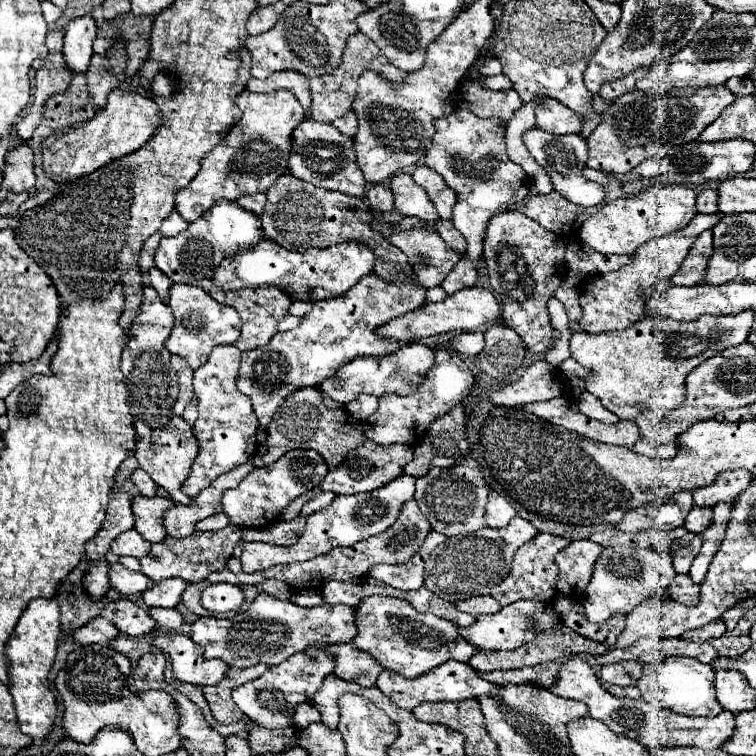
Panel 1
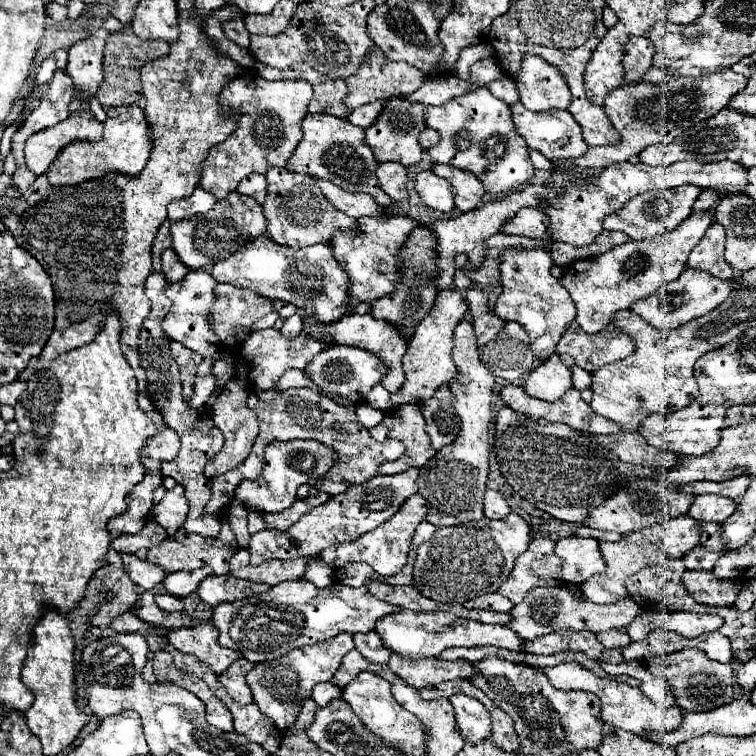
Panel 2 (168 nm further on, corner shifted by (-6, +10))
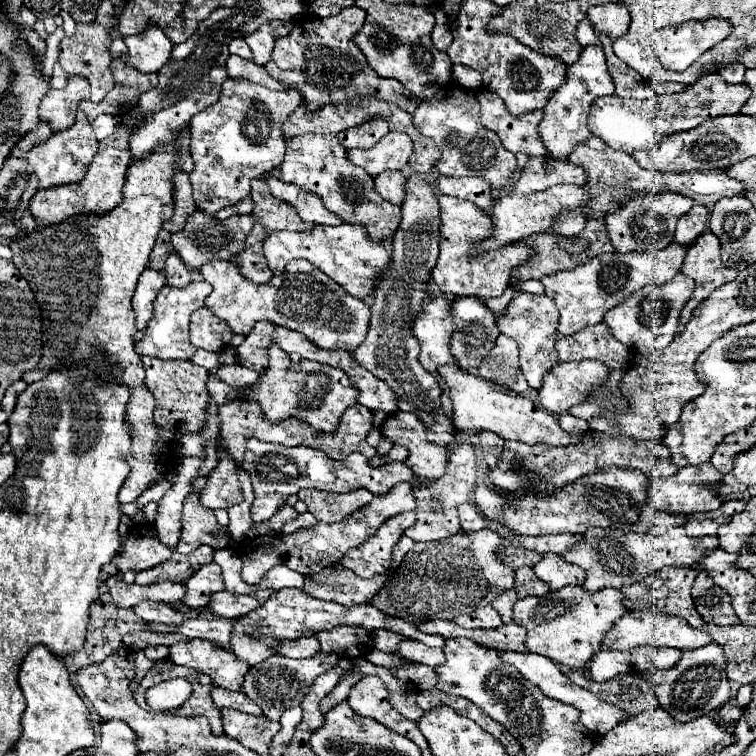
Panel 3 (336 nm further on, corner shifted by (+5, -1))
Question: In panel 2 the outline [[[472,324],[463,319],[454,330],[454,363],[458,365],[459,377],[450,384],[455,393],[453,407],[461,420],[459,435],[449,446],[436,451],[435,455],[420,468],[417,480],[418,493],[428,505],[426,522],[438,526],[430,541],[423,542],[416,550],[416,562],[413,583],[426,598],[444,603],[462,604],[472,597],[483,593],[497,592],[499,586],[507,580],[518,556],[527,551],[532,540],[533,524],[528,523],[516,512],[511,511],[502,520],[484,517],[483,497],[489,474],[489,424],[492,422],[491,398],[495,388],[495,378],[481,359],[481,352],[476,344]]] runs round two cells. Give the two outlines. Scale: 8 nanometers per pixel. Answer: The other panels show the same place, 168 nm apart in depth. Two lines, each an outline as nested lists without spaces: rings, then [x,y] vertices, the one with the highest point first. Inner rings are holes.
[[[463,319],[454,330],[453,355],[454,363],[458,365],[459,377],[450,384],[450,387],[455,393],[453,407],[461,420],[459,435],[452,444],[436,451],[435,455],[420,468],[417,480],[418,493],[425,498],[428,505],[426,522],[438,528],[474,523],[484,518],[483,497],[486,491],[487,474],[489,474],[489,443],[492,442],[489,438],[489,424],[492,423],[491,398],[493,398],[495,378],[482,363],[480,348],[475,342],[473,330],[472,324],[467,319]]]
[[[511,511],[502,520],[487,517],[474,523],[438,528],[430,541],[416,550],[413,583],[426,598],[462,604],[483,593],[497,592],[518,556],[527,551],[533,524]]]

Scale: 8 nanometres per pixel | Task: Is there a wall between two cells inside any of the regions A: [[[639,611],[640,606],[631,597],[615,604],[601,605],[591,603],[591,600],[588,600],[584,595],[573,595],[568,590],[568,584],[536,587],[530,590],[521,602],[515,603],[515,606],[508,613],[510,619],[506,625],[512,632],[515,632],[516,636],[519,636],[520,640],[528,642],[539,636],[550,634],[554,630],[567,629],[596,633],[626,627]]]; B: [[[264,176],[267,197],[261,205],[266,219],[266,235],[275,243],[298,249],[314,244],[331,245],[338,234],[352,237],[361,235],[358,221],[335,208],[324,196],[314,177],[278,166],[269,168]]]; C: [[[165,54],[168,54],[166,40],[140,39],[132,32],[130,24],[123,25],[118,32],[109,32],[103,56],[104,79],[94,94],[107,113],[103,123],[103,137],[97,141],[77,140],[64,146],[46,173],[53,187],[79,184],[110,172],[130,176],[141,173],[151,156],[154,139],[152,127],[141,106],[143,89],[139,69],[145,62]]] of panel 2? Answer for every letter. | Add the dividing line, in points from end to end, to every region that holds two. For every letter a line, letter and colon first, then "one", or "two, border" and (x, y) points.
A: one
B: one
C: two, border (140, 104), (137, 102), (126, 103), (112, 106), (105, 110)

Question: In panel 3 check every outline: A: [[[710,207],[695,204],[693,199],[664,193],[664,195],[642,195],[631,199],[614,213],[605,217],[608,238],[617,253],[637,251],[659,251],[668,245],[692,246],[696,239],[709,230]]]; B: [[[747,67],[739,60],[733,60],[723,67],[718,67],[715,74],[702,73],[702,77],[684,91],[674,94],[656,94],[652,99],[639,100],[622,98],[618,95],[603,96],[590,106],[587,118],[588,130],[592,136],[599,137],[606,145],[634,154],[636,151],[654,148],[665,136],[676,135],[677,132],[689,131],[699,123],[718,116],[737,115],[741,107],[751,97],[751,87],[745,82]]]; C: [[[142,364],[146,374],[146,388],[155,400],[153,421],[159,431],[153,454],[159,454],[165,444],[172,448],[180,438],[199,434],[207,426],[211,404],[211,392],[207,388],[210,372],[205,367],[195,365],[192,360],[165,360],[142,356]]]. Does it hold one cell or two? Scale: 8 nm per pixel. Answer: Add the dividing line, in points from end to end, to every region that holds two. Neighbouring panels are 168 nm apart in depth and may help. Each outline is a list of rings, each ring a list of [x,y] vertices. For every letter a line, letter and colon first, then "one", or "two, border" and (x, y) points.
A: two, border (695, 204), (677, 222), (673, 242)
B: two, border (716, 72), (728, 82), (744, 82)
C: one

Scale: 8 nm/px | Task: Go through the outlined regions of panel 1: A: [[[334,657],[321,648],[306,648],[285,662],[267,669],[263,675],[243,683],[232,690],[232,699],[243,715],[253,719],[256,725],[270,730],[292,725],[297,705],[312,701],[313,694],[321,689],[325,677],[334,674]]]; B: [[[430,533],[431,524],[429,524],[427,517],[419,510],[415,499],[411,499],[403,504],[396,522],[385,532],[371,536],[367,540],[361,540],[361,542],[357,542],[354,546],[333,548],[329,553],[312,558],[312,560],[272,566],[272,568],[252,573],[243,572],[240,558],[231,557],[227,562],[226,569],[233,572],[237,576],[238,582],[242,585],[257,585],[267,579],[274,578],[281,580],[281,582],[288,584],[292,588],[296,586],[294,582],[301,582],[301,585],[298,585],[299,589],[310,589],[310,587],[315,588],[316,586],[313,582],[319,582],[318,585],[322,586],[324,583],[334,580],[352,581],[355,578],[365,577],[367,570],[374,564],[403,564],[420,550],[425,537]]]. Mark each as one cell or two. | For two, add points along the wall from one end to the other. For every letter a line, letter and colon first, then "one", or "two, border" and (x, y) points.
A: one
B: one

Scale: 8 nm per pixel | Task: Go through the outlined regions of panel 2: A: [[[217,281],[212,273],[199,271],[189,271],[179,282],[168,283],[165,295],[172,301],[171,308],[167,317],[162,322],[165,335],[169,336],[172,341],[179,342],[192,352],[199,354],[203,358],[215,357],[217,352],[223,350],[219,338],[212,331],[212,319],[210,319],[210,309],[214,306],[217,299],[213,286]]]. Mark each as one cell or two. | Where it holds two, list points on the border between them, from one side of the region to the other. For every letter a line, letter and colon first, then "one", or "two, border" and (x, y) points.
A: one

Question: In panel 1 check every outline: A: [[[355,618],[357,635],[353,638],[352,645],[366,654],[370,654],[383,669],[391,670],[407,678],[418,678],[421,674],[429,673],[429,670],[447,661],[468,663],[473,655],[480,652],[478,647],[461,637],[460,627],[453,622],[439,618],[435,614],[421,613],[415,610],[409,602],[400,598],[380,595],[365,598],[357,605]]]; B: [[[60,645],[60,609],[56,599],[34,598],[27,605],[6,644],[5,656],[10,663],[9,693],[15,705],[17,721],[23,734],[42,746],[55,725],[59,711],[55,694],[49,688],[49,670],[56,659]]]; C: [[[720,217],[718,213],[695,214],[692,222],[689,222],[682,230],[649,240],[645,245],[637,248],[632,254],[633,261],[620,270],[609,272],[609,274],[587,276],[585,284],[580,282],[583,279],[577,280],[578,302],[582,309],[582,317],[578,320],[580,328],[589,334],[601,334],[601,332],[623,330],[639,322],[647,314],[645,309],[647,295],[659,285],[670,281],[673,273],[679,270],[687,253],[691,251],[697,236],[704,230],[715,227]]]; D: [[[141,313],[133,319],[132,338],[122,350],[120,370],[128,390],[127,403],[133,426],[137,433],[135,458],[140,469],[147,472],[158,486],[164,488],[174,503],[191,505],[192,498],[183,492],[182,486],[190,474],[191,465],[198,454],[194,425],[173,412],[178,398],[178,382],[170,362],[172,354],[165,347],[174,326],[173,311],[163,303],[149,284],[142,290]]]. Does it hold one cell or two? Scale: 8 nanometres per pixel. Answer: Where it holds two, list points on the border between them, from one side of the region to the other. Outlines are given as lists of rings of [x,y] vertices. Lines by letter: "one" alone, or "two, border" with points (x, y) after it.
A: one
B: one
C: one
D: one

